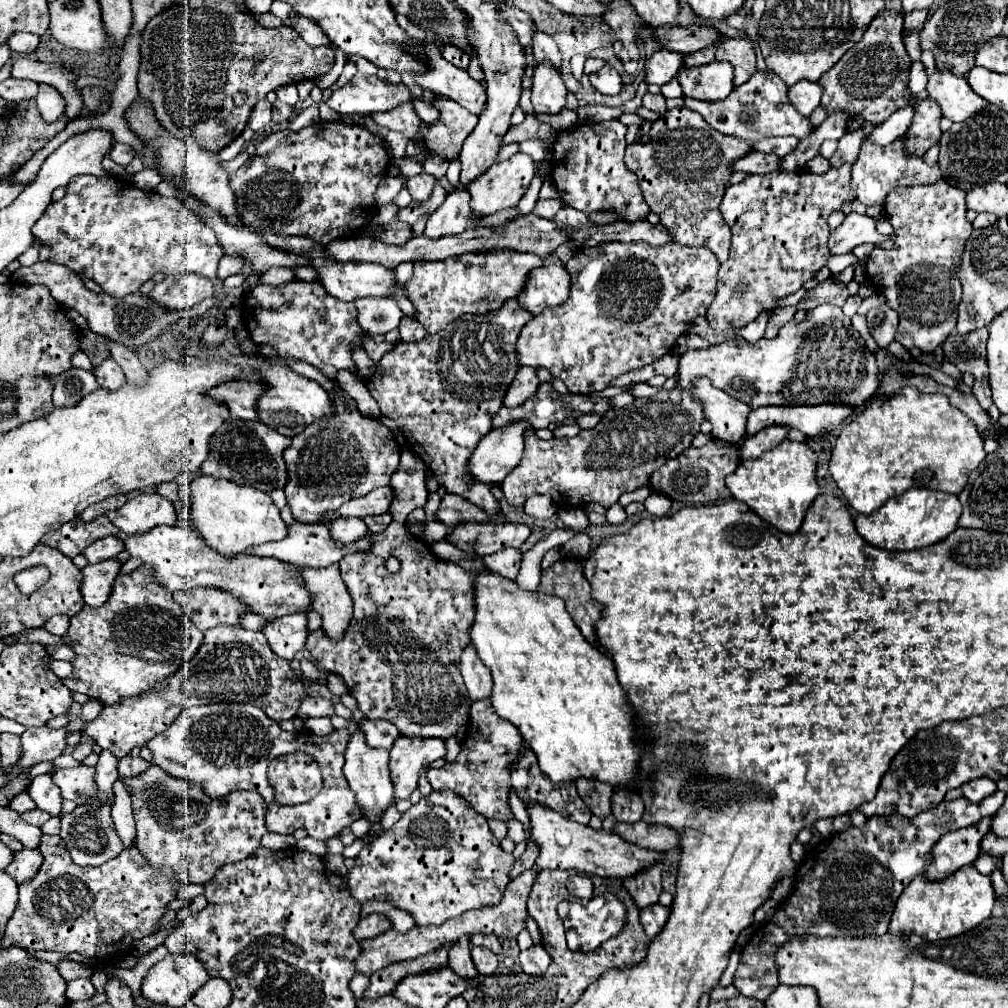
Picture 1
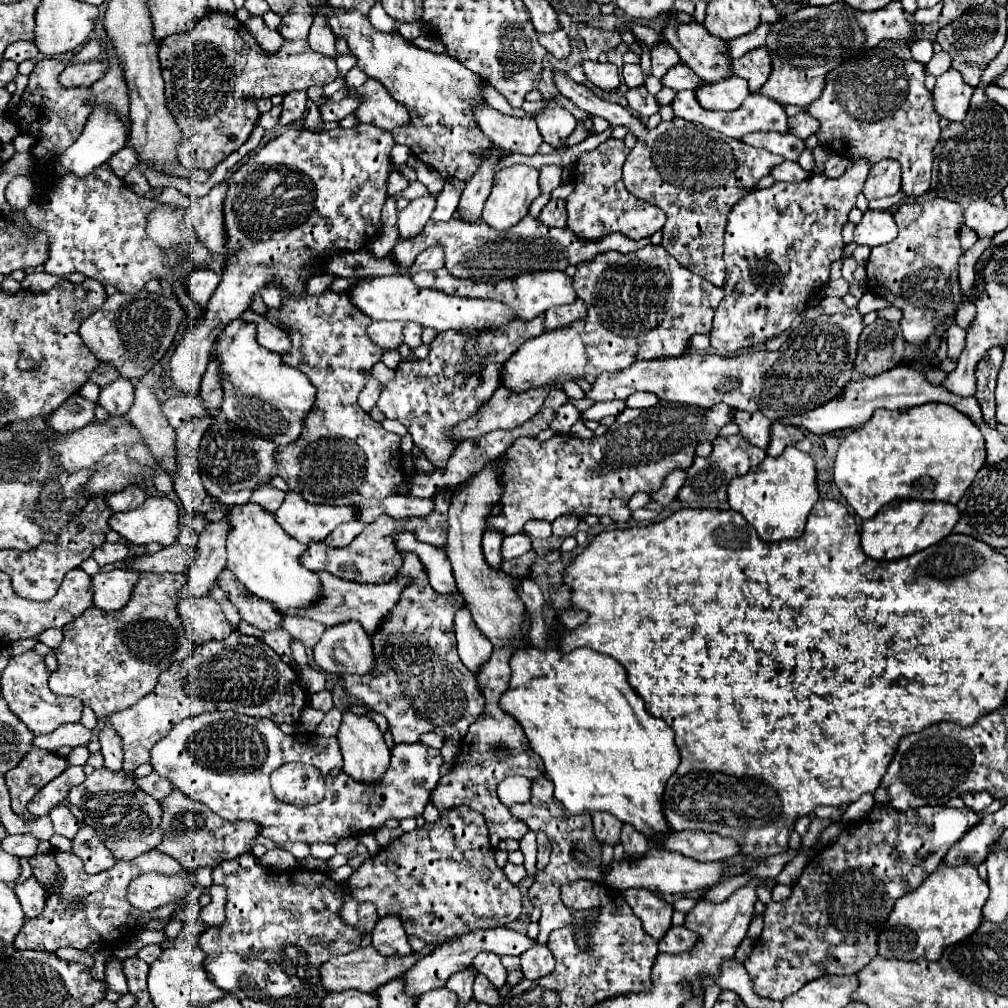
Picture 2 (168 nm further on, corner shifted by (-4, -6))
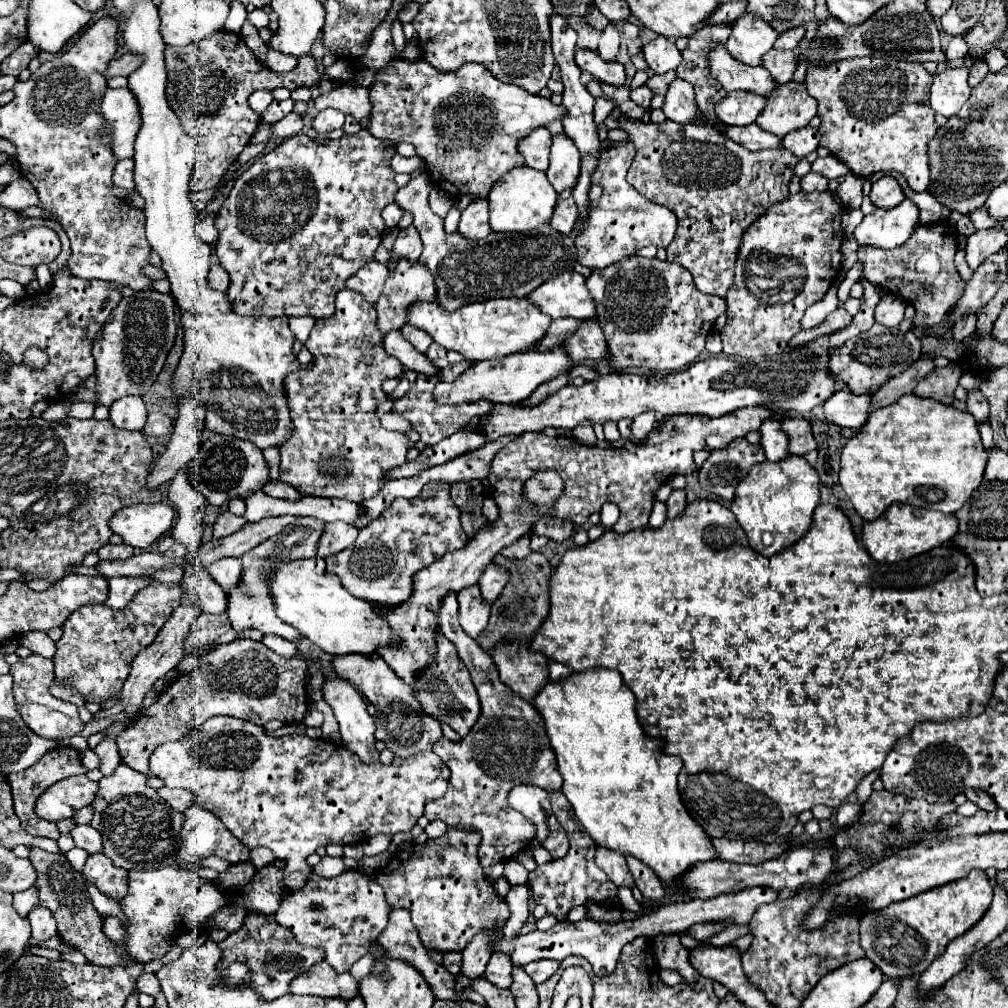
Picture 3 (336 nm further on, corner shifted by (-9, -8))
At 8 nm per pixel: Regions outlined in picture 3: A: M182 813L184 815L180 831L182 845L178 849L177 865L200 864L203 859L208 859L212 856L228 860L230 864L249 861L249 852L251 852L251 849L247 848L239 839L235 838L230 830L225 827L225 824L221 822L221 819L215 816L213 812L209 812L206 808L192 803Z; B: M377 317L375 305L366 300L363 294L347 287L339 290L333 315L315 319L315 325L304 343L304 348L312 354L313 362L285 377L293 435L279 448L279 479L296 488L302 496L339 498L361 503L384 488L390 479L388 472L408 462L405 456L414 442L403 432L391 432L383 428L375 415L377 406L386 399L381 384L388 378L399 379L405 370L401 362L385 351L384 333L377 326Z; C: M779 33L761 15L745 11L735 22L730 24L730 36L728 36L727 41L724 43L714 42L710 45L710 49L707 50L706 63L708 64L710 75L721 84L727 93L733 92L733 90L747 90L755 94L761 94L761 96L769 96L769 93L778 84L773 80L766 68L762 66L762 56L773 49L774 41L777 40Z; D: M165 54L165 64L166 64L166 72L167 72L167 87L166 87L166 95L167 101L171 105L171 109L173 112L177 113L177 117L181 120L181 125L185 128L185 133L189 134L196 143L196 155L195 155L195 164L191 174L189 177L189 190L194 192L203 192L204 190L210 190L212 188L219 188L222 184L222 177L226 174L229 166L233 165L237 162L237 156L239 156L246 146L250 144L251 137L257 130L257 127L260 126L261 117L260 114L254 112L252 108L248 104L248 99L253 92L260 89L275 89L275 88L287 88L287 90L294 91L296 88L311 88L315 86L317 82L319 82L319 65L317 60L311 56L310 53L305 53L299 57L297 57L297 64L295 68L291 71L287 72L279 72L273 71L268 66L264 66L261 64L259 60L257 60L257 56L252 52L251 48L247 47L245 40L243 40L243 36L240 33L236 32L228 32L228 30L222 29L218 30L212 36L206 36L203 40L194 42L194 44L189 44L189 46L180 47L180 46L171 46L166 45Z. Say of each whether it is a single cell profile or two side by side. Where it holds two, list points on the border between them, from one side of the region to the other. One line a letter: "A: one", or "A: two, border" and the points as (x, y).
A: one
B: one
C: two, border (724, 43), (726, 49), (738, 59), (752, 65), (761, 65)
D: one

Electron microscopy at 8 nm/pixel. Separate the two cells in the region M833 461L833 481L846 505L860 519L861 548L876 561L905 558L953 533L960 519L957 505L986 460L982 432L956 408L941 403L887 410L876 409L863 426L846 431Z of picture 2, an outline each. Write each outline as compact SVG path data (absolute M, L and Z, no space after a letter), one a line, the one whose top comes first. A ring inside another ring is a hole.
M941 403L887 410L876 409L863 426L846 431L846 438L838 448L833 461L833 481L845 499L846 505L860 521L875 517L884 505L897 499L938 501L958 505L986 460L982 432L956 408Z
M897 499L884 505L875 517L860 522L861 548L865 556L876 561L899 560L929 548L949 536L959 519L957 505L938 501Z

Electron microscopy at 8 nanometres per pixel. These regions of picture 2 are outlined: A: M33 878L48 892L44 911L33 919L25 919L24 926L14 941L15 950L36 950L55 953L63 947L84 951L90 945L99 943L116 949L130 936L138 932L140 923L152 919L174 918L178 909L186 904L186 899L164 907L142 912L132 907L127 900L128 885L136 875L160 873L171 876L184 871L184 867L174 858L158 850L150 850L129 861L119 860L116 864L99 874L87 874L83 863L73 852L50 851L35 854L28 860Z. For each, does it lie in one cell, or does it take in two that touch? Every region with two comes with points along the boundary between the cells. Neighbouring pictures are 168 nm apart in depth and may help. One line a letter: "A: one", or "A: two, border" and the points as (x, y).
A: two, border (53, 851), (52, 854), (60, 876), (48, 892)

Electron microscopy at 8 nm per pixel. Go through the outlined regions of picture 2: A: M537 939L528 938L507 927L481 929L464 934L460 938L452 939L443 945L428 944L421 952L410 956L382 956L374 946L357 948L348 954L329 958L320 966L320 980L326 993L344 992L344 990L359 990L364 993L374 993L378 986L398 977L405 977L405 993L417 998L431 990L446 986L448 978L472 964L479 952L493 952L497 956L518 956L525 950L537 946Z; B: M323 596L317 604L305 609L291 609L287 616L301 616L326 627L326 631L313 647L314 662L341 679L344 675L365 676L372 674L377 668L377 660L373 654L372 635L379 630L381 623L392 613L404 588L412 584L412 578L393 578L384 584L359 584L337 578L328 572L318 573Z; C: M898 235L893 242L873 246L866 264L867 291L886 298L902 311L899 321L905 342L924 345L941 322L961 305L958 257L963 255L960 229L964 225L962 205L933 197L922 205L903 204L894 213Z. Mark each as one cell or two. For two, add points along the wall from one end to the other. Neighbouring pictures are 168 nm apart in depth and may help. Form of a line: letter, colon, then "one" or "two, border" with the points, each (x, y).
A: two, border (437, 946), (426, 955), (420, 957), (404, 975)
B: two, border (326, 627), (352, 620), (356, 621), (370, 637)
C: one

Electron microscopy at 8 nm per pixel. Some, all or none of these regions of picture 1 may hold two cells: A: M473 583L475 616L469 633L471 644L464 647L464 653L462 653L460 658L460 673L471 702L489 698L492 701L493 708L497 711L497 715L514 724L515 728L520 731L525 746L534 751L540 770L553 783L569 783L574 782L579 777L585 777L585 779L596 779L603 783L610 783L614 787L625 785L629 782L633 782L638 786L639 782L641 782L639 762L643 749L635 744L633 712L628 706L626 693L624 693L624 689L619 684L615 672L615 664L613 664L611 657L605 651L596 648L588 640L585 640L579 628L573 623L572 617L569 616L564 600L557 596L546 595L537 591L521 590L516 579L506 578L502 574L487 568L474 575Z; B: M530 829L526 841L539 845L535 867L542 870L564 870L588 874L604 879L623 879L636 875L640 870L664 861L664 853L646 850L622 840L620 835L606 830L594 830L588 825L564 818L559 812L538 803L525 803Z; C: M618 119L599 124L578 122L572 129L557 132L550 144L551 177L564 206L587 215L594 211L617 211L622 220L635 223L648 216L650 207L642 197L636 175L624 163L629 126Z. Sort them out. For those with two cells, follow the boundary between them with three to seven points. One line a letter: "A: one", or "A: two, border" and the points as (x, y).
A: two, border (471, 642), (477, 657), (488, 670), (492, 679), (489, 699)
B: one
C: one

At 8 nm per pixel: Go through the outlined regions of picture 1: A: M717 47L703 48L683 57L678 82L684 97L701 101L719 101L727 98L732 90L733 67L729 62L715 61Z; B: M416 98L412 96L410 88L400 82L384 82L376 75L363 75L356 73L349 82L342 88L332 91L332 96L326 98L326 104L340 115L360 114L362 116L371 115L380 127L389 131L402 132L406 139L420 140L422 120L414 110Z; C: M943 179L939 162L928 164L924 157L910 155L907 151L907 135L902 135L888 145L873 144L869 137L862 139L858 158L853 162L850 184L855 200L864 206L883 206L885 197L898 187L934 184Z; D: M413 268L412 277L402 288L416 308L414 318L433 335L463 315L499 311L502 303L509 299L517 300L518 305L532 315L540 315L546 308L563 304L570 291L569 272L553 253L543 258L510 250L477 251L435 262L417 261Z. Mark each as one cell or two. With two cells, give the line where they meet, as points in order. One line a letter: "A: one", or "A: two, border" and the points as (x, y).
A: two, border (714, 61), (696, 66), (682, 66)
B: two, border (412, 105), (408, 102), (403, 102), (395, 108), (374, 112), (371, 115)
C: one
D: two, border (543, 258), (542, 263), (526, 277), (515, 299)

